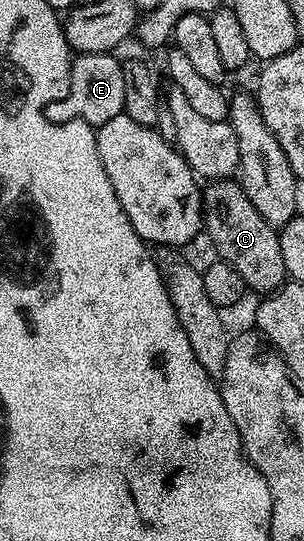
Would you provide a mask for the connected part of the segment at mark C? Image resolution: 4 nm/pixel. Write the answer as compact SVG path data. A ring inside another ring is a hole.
M237 180L210 181L207 186L202 194L204 233L214 240L217 256L240 271L240 279L244 279L247 290L262 293L258 295L277 293L288 281L284 255L280 255L279 230L252 207L252 199L244 195Z

